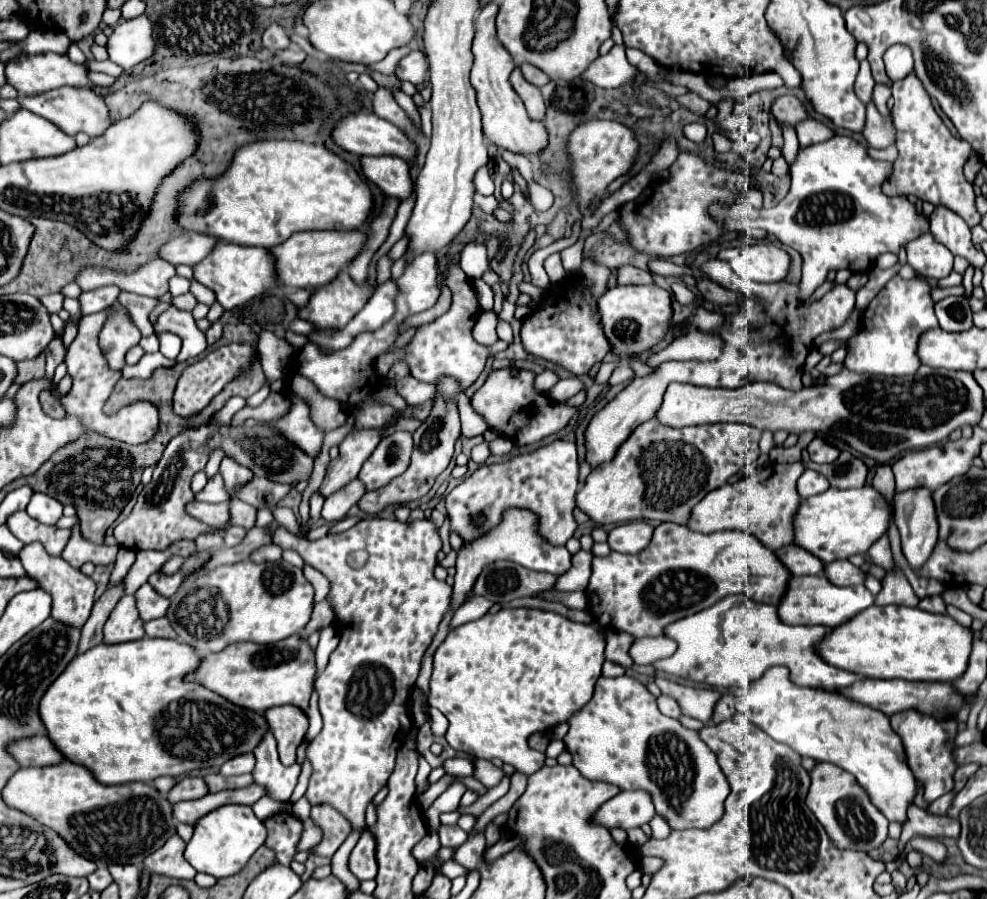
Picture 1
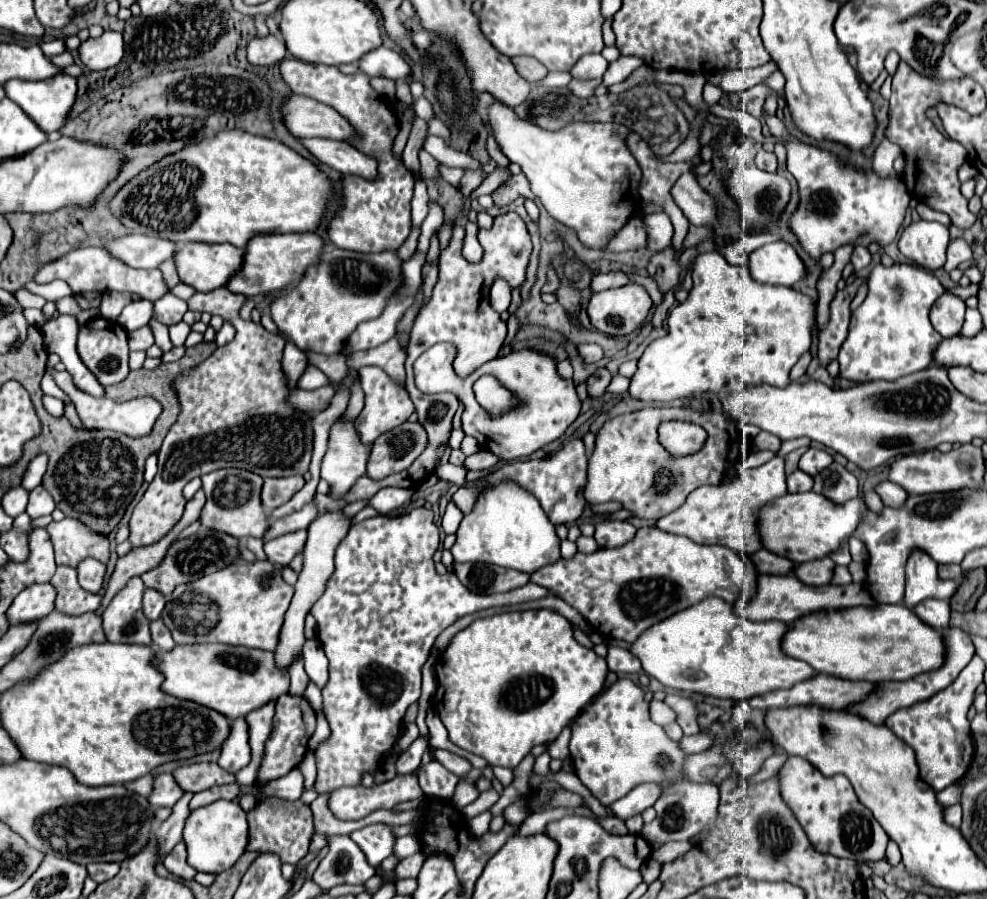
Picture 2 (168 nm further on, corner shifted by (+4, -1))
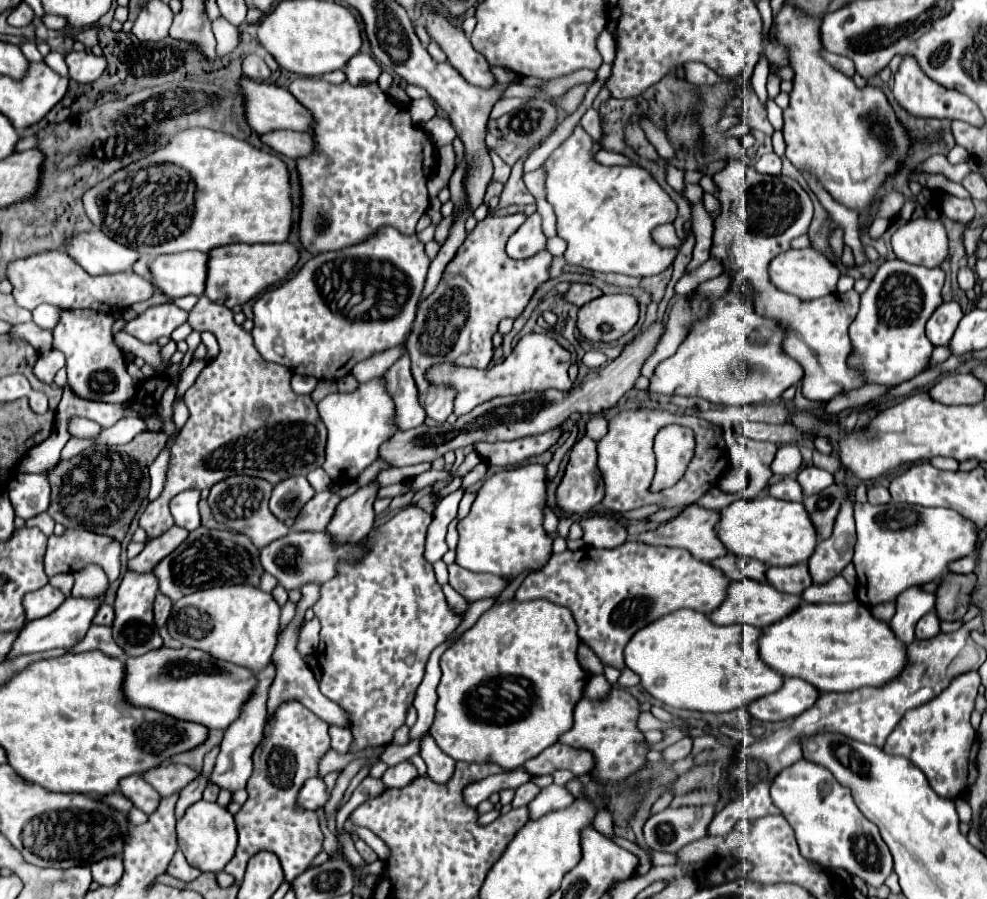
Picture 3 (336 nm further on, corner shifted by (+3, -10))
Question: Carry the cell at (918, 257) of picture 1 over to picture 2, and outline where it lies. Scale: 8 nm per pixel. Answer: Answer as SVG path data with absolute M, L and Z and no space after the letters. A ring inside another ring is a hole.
M911 222L903 228L899 236L899 250L911 262L927 268L937 270L945 264L945 250L949 244L949 230L939 222Z

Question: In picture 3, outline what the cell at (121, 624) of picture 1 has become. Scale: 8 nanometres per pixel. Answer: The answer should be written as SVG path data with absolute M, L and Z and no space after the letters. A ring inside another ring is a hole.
M130 571L124 575L124 579L116 591L116 601L114 601L116 617L112 623L112 633L114 633L114 641L124 651L126 657L138 657L138 655L144 655L148 651L162 647L158 627L152 619L152 603L154 603L156 593L158 593L158 583L156 583L154 573L136 575Z

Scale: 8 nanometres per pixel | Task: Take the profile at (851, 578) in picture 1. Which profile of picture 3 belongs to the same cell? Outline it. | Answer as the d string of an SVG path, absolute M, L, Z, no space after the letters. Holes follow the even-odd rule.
M798 563L796 567L772 567L768 569L768 581L776 585L778 591L790 595L802 595L804 589L812 585L812 575L806 563Z

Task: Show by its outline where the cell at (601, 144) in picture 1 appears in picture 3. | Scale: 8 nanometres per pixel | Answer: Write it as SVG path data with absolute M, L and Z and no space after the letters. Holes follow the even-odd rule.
M576 125L572 135L544 161L542 169L546 171L546 201L554 207L558 237L568 243L564 253L570 265L578 265L588 271L598 273L622 273L632 277L652 277L670 267L678 249L654 245L650 239L650 231L656 225L672 223L676 217L676 203L668 197L668 193L652 179L652 175L642 167L606 167L596 161L592 151L592 137Z

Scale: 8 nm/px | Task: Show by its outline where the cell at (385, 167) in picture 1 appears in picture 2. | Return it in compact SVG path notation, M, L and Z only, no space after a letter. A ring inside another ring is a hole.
M297 138L301 146L305 146L321 164L327 164L341 174L359 174L363 178L375 178L377 176L377 162L353 146L347 146L347 142L331 142L327 138Z

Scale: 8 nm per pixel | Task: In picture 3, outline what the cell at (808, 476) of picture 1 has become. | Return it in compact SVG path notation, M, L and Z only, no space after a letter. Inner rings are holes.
M784 477L778 483L770 485L770 495L776 499L784 499L784 501L802 501L804 499L800 483L790 477Z

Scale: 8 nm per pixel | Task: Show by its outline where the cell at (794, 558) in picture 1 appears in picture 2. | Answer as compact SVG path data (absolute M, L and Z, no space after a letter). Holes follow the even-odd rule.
M765 548L751 554L749 560L757 568L757 572L763 572L763 574L791 574L793 570L793 564L787 562L787 558L779 558L777 554L771 554Z

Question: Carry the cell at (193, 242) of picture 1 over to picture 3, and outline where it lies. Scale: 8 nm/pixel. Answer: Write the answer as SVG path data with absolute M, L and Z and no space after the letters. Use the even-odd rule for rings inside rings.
M90 231L72 237L66 245L66 253L72 255L90 275L132 271L140 257L138 251L116 243L102 231Z

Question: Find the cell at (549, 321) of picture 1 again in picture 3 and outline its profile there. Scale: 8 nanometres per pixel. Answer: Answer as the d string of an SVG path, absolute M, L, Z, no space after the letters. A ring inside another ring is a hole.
M590 349L586 355L584 355L584 365L588 367L588 369L600 369L604 363L606 363L606 355L602 353L602 351L598 351L598 349Z

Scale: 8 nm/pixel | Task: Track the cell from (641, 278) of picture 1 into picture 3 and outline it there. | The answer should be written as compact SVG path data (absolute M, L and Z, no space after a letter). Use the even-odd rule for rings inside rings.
M572 283L570 289L568 289L568 293L566 293L564 297L566 297L570 303L582 307L584 303L588 303L588 301L600 297L600 295L604 295L604 293L602 293L602 289L598 289L596 285L588 285L588 283Z

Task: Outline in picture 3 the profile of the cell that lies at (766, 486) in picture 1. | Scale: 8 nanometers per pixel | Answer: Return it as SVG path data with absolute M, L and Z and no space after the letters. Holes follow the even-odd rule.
M688 505L676 519L660 525L654 531L646 531L638 535L638 541L648 543L648 545L668 545L668 547L682 547L688 549L696 559L700 561L712 561L718 557L724 557L728 553L726 545L720 541L718 533L716 533L716 525L720 521L720 511L718 509L706 509L702 505Z

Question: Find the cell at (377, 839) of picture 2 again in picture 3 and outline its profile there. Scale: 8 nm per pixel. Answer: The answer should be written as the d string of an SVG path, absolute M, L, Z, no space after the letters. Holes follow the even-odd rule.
M356 839L356 841L354 841L354 845L356 845L356 851L364 857L364 861L366 861L366 863L372 863L372 861L376 861L376 859L378 859L378 855L376 855L376 853L374 853L374 851L372 851L372 849L362 841L362 839Z

